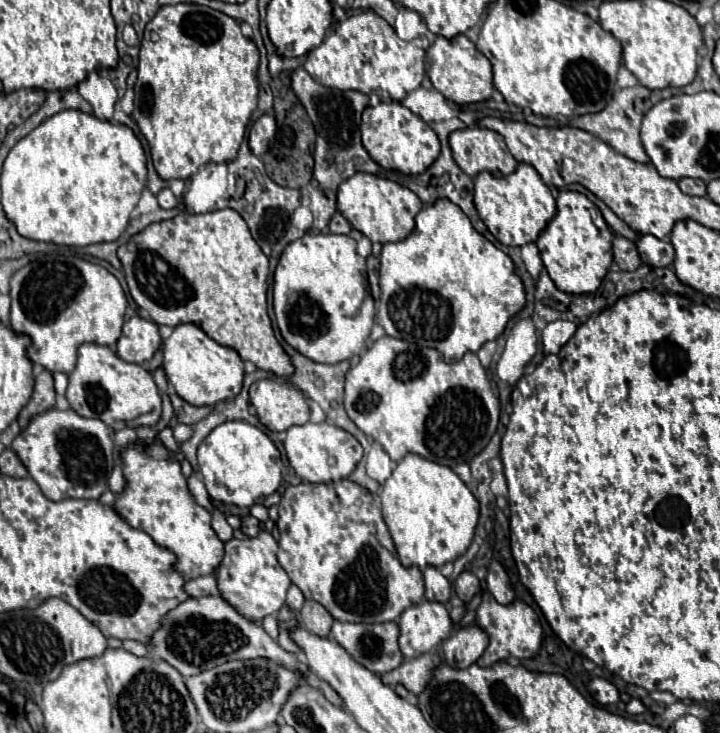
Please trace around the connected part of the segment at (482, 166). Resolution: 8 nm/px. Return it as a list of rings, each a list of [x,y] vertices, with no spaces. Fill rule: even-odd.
[[[478,125],[452,131],[450,149],[458,167],[470,177],[476,177],[482,171],[508,175],[518,165],[502,135]]]

